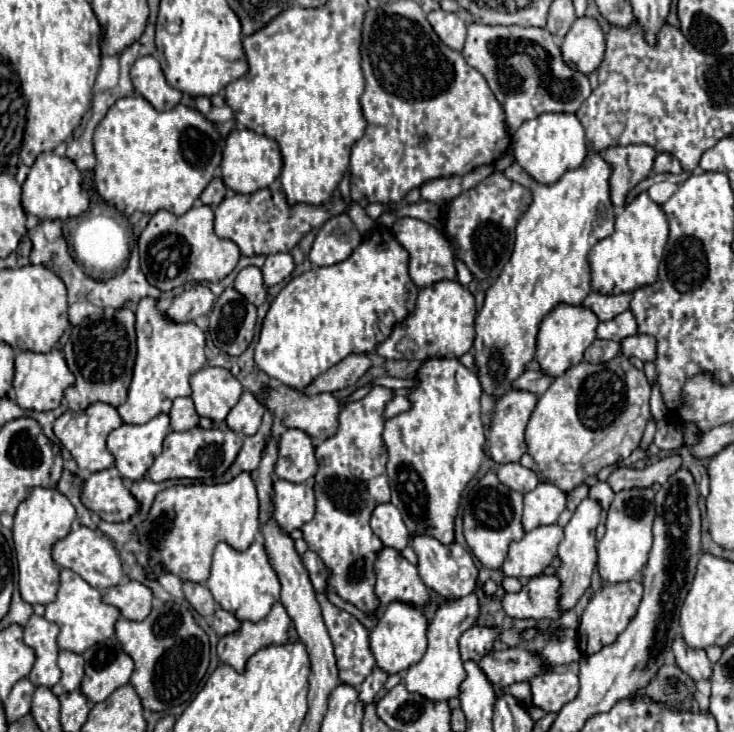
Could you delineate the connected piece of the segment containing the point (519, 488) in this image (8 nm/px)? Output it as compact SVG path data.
M502 464L496 472L496 476L500 478L500 482L504 482L504 486L508 486L510 490L516 490L520 494L526 494L530 490L534 490L538 486L538 478L532 470L516 464Z

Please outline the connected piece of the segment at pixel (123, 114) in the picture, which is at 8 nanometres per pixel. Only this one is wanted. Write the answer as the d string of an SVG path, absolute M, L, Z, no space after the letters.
M142 96L120 98L94 132L94 184L98 194L124 216L132 216L138 208L144 214L156 214L158 210L168 210L172 214L186 214L208 182L214 178L216 168L222 160L220 134L214 124L206 120L198 110L188 106L174 106L172 110L158 112Z

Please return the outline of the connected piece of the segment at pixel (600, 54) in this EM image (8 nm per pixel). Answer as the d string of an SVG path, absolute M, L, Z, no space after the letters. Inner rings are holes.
M576 18L570 32L560 46L562 58L566 64L574 66L582 74L594 72L604 58L606 38L594 18Z

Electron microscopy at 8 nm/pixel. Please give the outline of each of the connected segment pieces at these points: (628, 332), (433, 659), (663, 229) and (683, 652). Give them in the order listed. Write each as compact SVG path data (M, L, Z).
M630 310L618 314L616 318L612 318L610 322L600 322L598 324L598 330L596 330L596 336L598 338L606 338L606 340L614 340L614 342L620 342L628 336L634 336L638 332L636 328L636 320L632 316Z
M468 594L464 598L458 600L450 600L444 606L438 608L432 624L428 626L428 650L424 654L424 658L414 664L412 668L408 668L406 678L404 678L404 686L408 688L408 692L420 694L424 698L428 698L430 702L438 702L438 700L454 700L460 696L460 684L466 678L460 654L458 654L458 638L464 630L468 630L478 618L478 598L474 594Z
M640 194L624 212L616 216L616 230L612 236L592 246L588 262L592 274L592 292L598 294L624 294L636 292L640 286L650 286L658 278L658 264L668 242L668 220L658 204L648 194Z
M676 640L672 646L676 664L682 672L686 672L692 680L708 680L712 676L712 662L708 660L704 650L692 650L684 644L684 640Z

